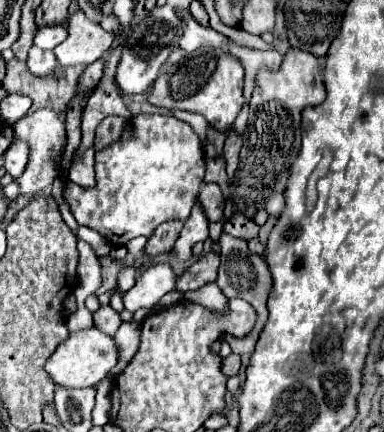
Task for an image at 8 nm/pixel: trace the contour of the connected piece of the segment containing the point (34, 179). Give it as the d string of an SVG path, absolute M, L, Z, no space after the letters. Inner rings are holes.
M42 109L42 111L36 111L34 115L20 119L20 123L16 125L16 131L18 131L20 139L28 141L30 151L32 151L28 167L22 175L22 179L18 179L20 191L22 191L22 195L36 195L36 193L44 191L46 187L50 187L56 179L56 157L60 155L60 151L66 143L66 127L64 127L64 121L58 117L58 113Z

